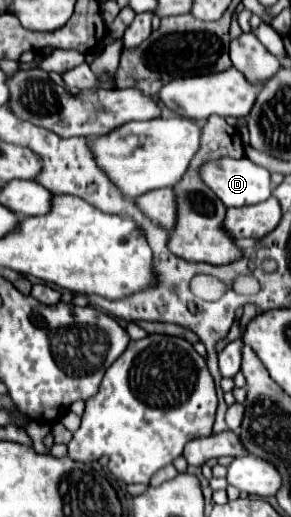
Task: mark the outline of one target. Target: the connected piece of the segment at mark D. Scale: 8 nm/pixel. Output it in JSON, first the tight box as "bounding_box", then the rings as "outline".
{"bounding_box":[202,157,272,207],"outline":[[[248,157],[242,159],[216,159],[212,163],[206,163],[202,169],[202,181],[220,197],[220,201],[226,207],[246,207],[246,205],[256,205],[266,201],[272,195],[272,181],[270,181],[270,171],[252,163]]]}

